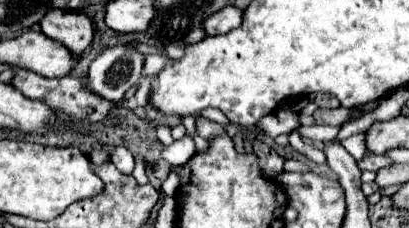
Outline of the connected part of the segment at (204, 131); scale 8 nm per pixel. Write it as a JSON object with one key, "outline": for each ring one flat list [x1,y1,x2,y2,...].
{"outline":[[197,118,197,132,201,138,215,138,217,134,223,134,223,126,221,124,215,124,215,122,209,122,205,118]]}

